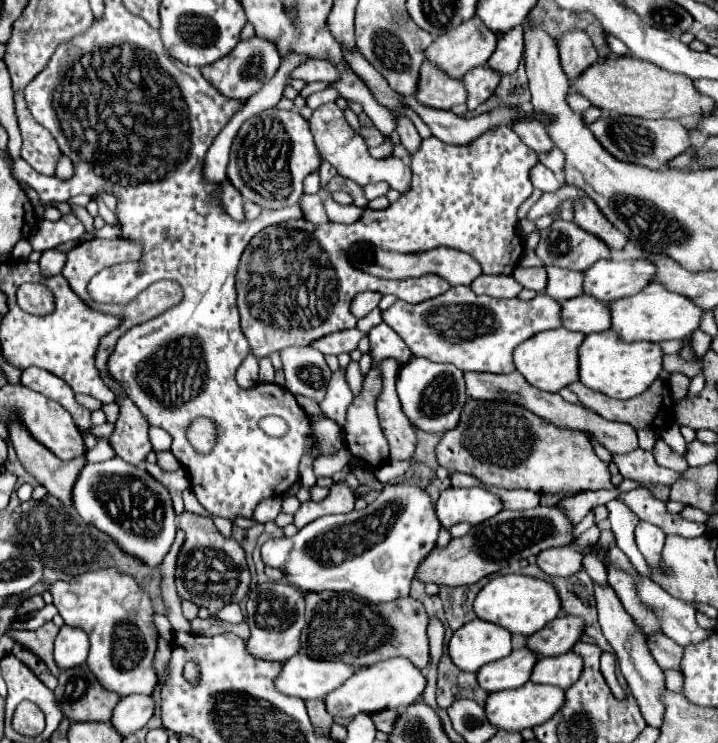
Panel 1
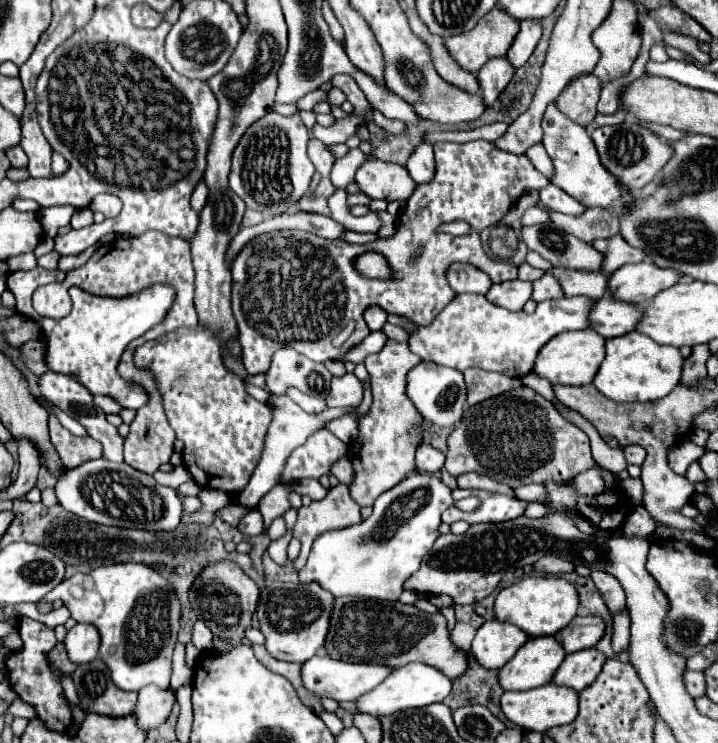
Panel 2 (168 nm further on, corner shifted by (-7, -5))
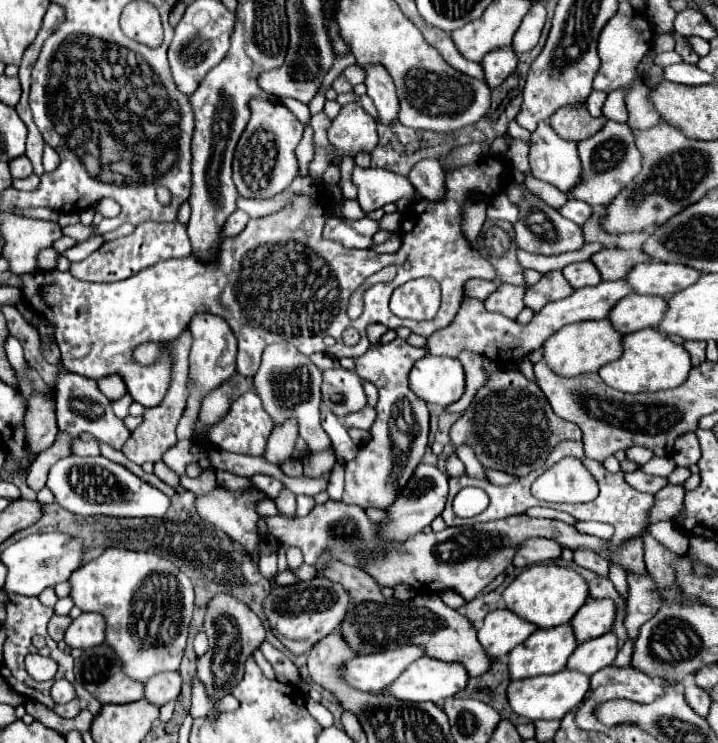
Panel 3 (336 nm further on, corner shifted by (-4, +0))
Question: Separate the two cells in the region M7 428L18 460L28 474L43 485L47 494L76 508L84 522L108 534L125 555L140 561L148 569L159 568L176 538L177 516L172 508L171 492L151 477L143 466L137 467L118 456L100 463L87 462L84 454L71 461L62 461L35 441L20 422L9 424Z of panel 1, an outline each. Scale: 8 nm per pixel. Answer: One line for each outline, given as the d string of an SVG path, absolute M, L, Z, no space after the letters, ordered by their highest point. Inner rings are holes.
M20 422L9 424L7 428L10 433L9 441L16 449L17 458L28 474L33 475L39 485L43 485L47 490L47 494L60 499L66 506L73 506L73 484L76 483L77 478L80 477L81 470L86 465L87 459L85 455L71 459L71 461L62 461L54 453L49 452L46 446L35 441L34 437L31 437L30 433L23 429Z
M118 456L100 463L86 462L80 472L80 477L73 484L72 497L73 508L76 508L76 512L84 519L84 522L108 534L125 555L140 561L141 565L153 570L159 568L176 538L177 516L172 508L171 492L167 491L153 476L151 477L143 466L137 467Z

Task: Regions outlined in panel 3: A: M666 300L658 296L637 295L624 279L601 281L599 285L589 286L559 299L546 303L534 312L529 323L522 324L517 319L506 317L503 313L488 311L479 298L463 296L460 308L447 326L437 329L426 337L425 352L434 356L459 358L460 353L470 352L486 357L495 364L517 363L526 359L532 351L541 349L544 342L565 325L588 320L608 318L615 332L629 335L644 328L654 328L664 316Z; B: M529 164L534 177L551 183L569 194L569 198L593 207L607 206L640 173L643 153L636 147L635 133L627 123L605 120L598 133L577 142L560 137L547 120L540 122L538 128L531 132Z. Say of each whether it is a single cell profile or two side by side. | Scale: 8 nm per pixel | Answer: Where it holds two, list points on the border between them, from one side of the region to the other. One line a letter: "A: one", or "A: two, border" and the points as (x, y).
A: two, border (633, 293), (621, 297), (608, 310), (607, 317)
B: two, border (578, 142), (577, 154), (582, 167), (582, 180), (568, 193)

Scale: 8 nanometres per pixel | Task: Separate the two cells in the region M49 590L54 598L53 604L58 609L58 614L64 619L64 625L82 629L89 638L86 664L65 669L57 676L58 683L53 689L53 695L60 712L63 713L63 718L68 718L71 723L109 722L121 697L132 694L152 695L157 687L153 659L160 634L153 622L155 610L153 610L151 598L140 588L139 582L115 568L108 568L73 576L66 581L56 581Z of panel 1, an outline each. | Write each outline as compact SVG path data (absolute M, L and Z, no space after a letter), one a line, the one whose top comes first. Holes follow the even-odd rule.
M108 568L73 576L66 581L56 581L49 590L54 598L53 604L58 609L58 614L64 619L64 625L82 629L88 635L89 652L86 666L96 676L100 686L112 693L117 693L120 698L132 694L152 695L157 687L153 659L160 634L153 622L155 610L153 610L151 598L140 588L139 582L115 568Z
M86 664L59 672L57 680L53 695L60 712L63 713L63 718L68 718L71 723L110 721L120 697L117 693L112 693L100 686L96 676L91 673Z

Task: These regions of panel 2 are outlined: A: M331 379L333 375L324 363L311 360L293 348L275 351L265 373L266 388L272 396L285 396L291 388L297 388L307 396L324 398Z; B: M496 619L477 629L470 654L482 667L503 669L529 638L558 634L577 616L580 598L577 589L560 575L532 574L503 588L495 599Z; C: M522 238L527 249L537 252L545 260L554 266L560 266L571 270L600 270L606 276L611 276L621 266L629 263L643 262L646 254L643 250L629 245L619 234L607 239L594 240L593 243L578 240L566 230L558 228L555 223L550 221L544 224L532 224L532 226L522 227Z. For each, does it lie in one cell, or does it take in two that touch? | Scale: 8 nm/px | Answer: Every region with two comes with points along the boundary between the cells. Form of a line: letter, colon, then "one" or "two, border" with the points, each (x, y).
A: one
B: two, border (496, 619), (513, 623), (530, 637)
C: two, border (592, 243), (591, 245), (602, 256), (600, 269)

